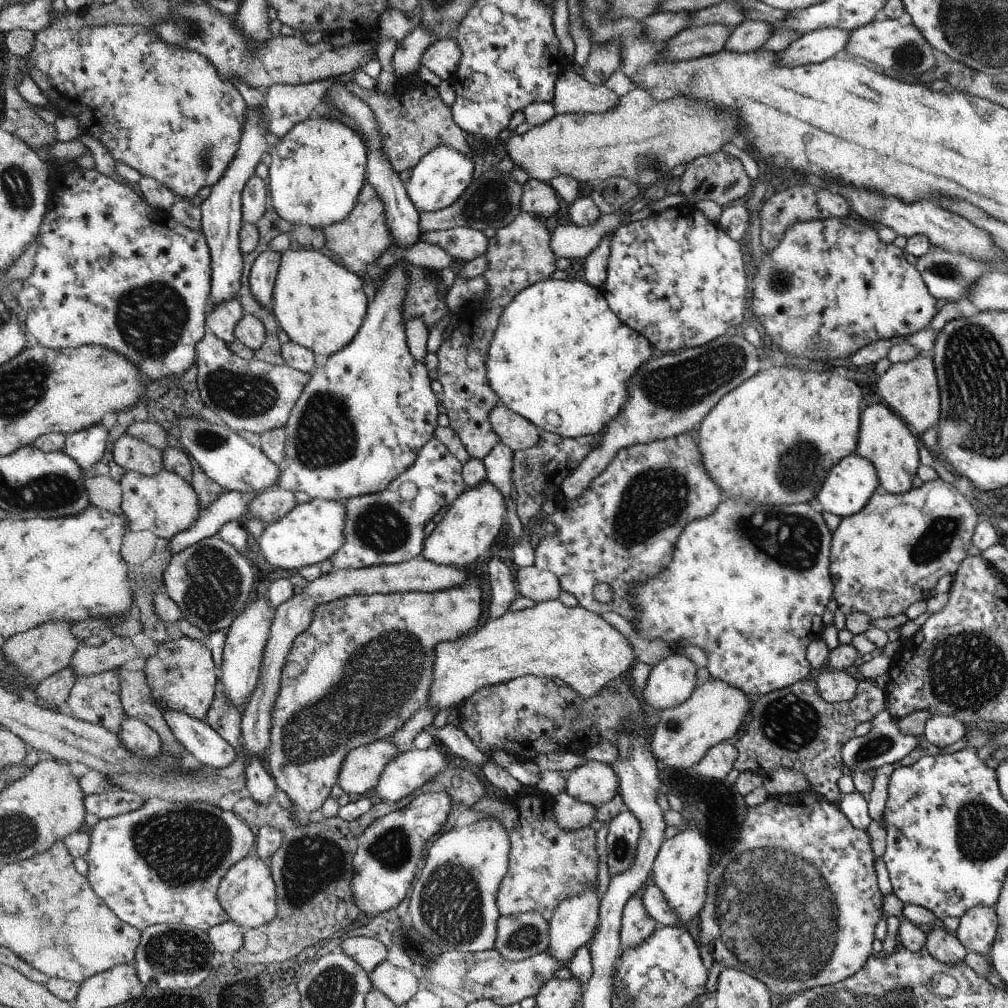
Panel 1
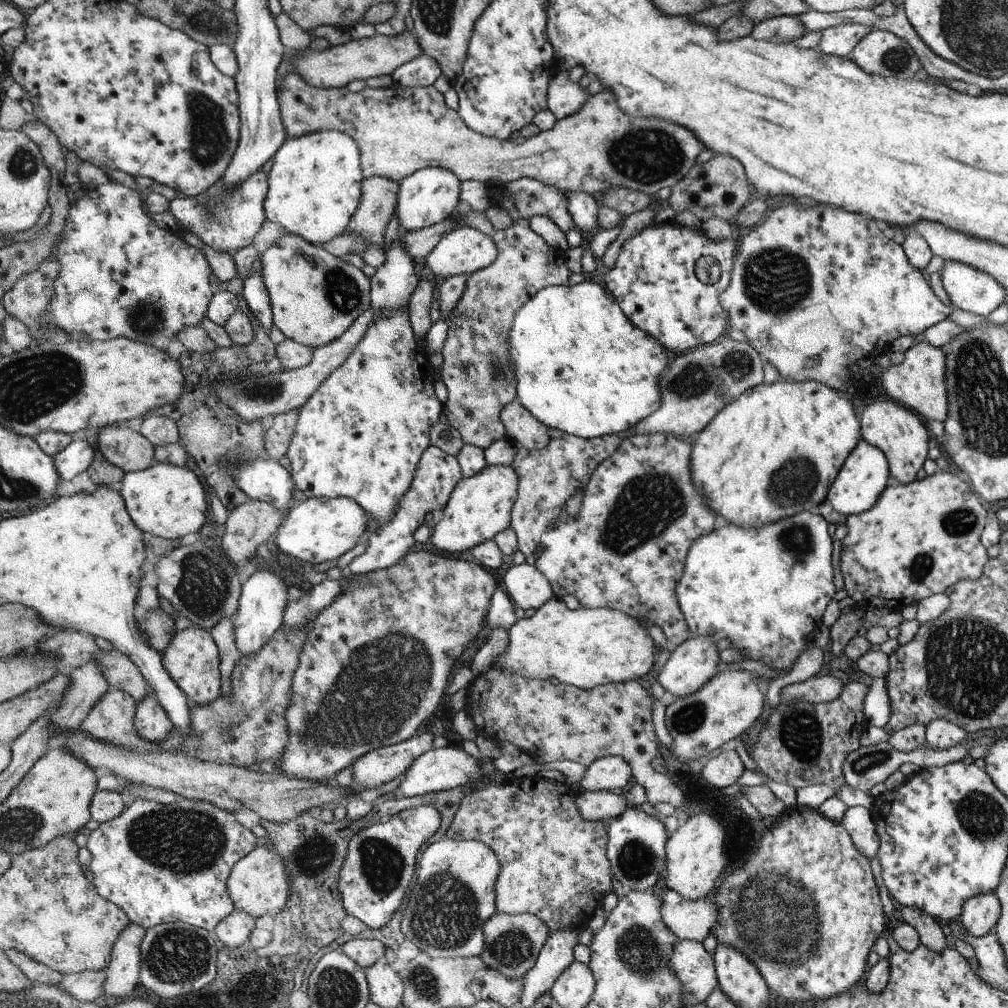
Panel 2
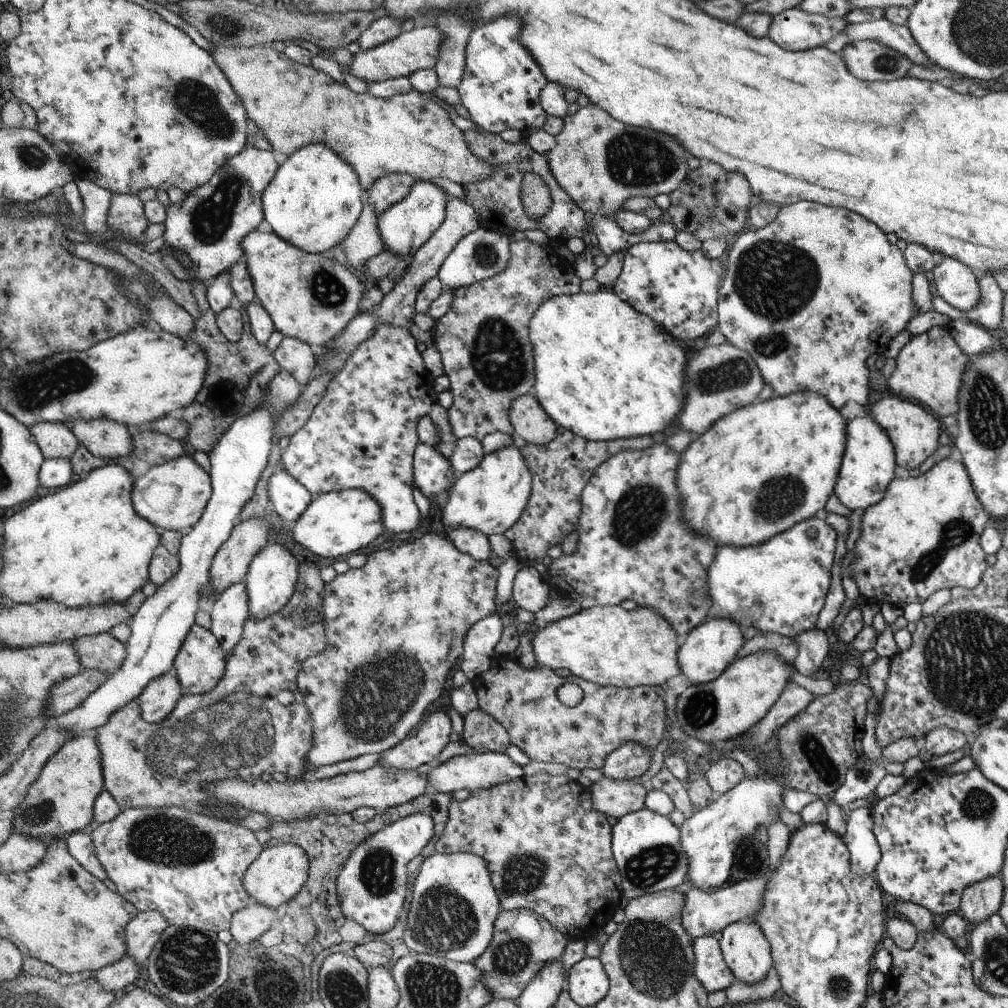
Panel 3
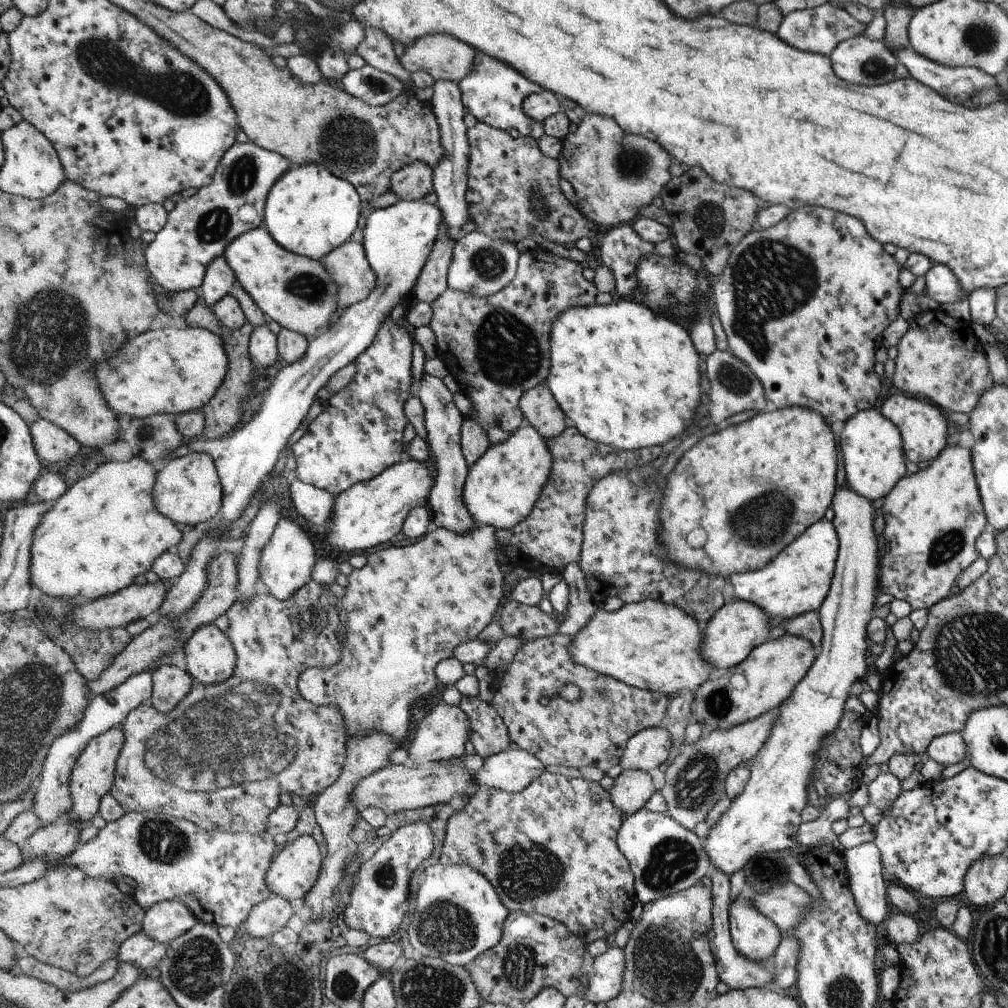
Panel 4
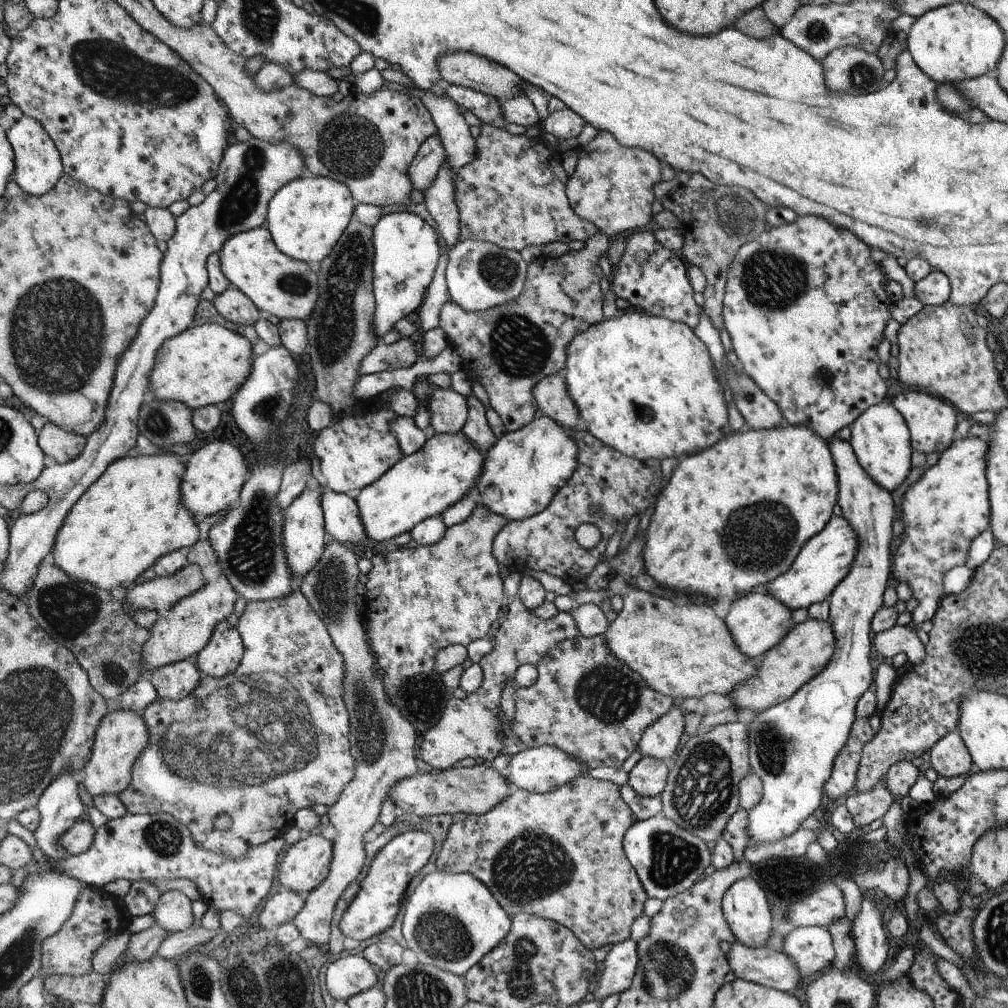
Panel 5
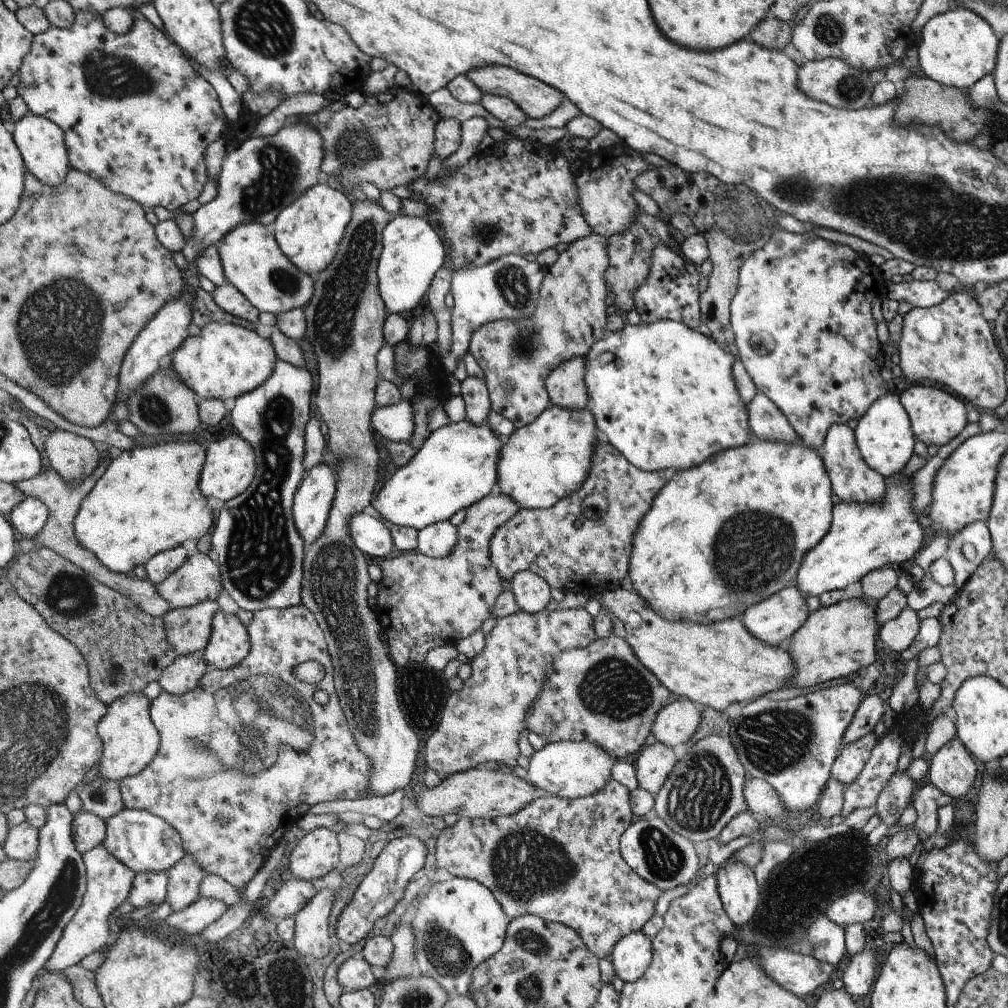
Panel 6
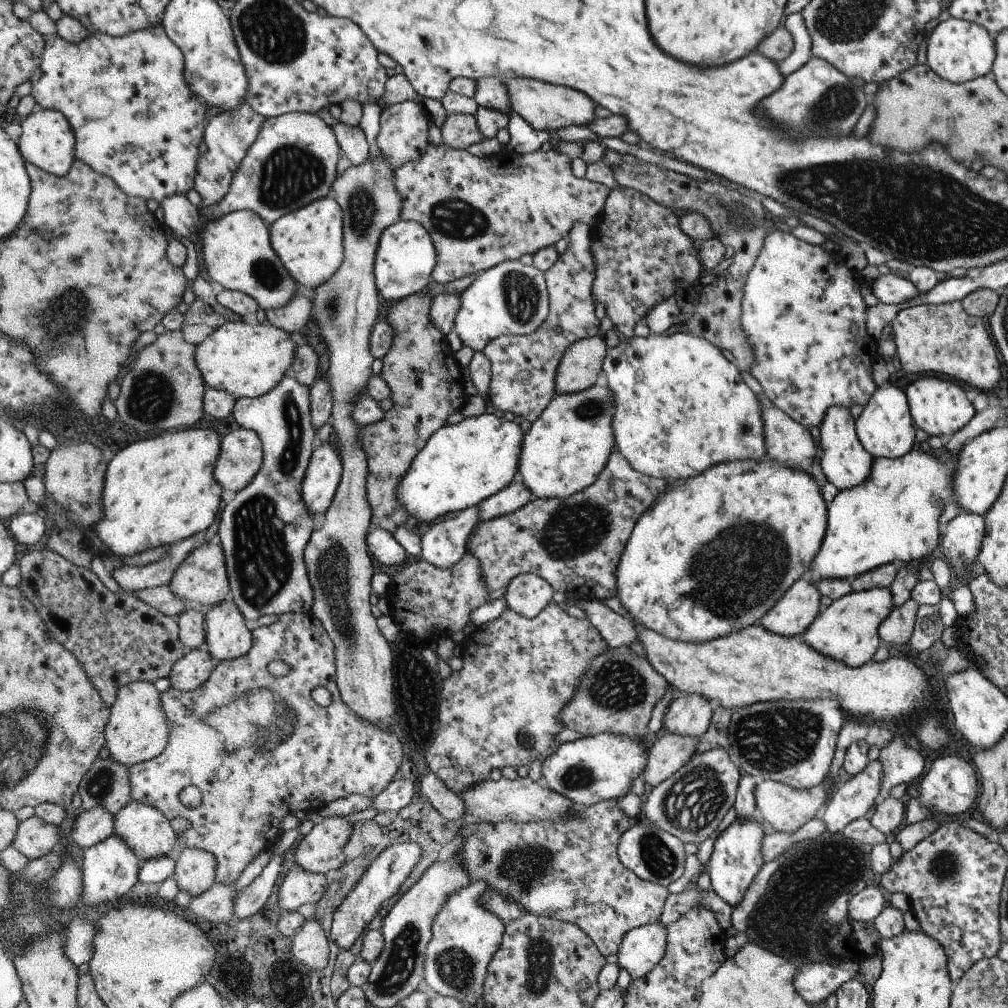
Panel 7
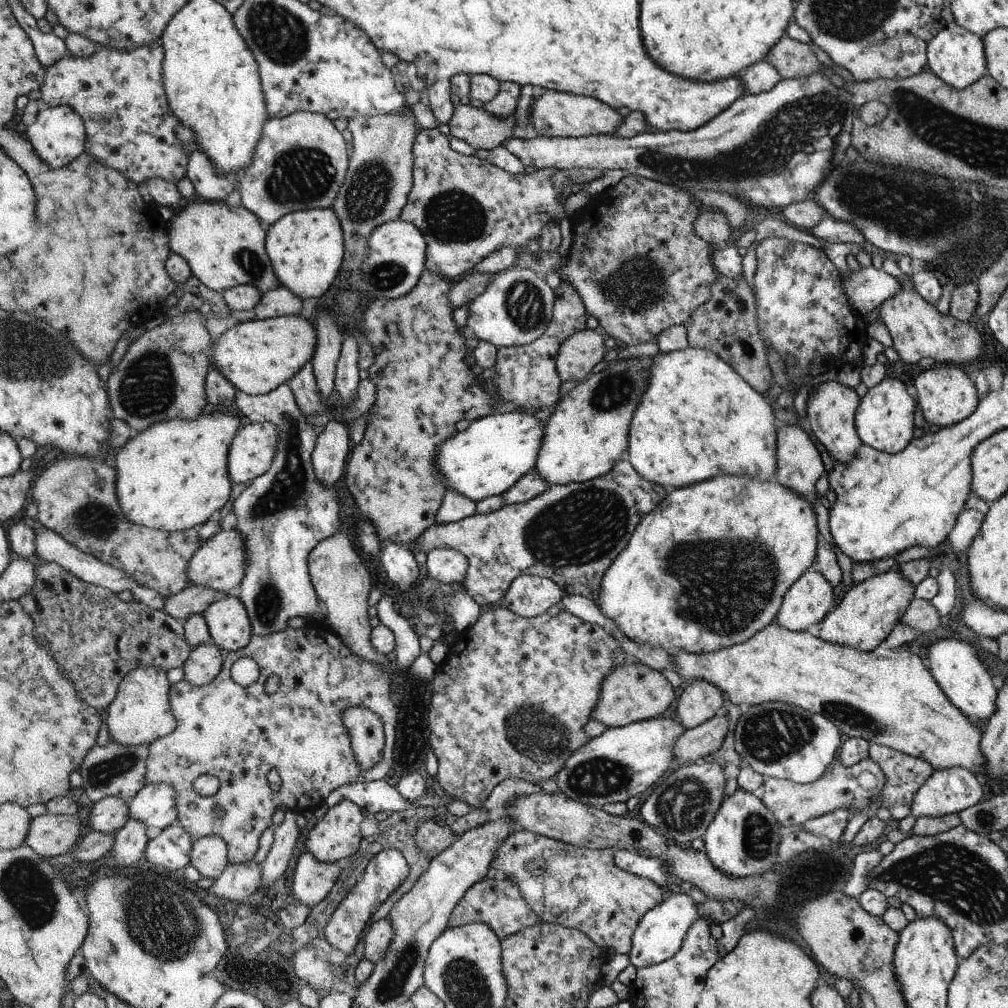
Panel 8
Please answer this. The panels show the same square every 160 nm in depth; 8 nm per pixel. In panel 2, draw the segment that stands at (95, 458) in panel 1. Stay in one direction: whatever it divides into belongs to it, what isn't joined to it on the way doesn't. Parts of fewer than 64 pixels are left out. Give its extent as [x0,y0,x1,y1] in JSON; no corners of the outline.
[52,439,95,481]

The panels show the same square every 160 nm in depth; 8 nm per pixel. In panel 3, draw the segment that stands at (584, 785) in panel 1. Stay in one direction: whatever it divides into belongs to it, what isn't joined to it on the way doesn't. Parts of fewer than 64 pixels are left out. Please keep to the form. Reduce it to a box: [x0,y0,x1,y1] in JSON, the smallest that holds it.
[601,741,652,780]

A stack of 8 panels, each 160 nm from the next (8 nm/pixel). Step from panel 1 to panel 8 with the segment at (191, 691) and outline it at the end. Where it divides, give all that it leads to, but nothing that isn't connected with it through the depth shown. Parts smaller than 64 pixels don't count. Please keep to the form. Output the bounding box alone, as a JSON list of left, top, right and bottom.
[203,594,250,653]

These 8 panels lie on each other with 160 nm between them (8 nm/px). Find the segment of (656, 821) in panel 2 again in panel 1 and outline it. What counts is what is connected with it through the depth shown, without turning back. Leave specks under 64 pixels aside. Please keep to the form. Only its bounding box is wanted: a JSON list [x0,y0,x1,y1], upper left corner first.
[607,809,641,876]

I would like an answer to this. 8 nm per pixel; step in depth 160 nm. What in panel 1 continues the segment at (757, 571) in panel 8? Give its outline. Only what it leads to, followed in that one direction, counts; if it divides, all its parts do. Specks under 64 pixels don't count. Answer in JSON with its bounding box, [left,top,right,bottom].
[697,366,862,506]

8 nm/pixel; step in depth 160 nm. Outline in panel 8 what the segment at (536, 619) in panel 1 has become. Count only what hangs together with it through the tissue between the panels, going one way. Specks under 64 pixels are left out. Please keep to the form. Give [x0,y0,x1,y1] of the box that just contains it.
[672,624,986,772]

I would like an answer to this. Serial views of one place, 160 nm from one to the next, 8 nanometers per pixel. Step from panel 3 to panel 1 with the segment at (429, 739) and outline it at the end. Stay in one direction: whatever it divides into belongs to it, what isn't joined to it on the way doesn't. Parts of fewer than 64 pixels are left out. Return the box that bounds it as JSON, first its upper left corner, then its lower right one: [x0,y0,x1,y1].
[337,739,399,797]

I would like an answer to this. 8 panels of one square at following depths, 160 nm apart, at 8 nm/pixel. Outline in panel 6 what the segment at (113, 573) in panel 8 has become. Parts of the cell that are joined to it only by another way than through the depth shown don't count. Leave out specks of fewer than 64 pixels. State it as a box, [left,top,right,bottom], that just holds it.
[145,545,187,586]

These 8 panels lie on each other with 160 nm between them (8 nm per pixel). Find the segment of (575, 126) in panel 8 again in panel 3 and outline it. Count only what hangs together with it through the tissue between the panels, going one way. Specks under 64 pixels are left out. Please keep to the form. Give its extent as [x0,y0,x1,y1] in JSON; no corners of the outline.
[348,26,444,82]

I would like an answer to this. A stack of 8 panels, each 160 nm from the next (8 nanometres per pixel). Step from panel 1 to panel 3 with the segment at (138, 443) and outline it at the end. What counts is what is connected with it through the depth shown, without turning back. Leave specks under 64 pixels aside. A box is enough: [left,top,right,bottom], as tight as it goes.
[65,419,133,457]

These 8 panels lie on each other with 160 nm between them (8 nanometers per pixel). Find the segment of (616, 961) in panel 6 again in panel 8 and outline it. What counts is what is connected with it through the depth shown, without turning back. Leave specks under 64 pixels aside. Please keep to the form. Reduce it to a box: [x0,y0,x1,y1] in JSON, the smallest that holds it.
[628,890,701,970]

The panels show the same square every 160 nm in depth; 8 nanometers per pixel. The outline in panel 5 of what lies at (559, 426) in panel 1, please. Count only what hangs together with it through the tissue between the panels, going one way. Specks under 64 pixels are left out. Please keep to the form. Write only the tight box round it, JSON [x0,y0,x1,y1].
[565,309,734,461]

